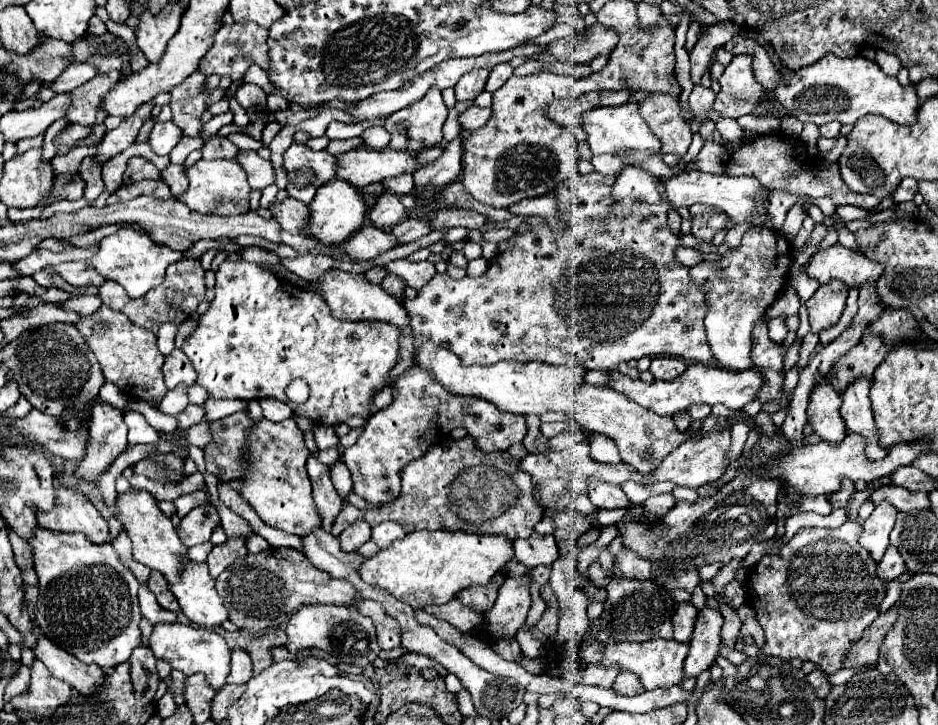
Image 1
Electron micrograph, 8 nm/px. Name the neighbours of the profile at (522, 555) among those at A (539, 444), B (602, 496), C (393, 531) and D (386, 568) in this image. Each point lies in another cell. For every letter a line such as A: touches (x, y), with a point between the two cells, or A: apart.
A: apart
B: apart
C: apart
D: touches (513, 549)

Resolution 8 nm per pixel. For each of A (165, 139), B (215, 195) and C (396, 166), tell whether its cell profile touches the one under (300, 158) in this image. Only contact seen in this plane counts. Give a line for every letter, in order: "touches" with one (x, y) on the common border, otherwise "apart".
A: apart
B: apart
C: touches (336, 166)

